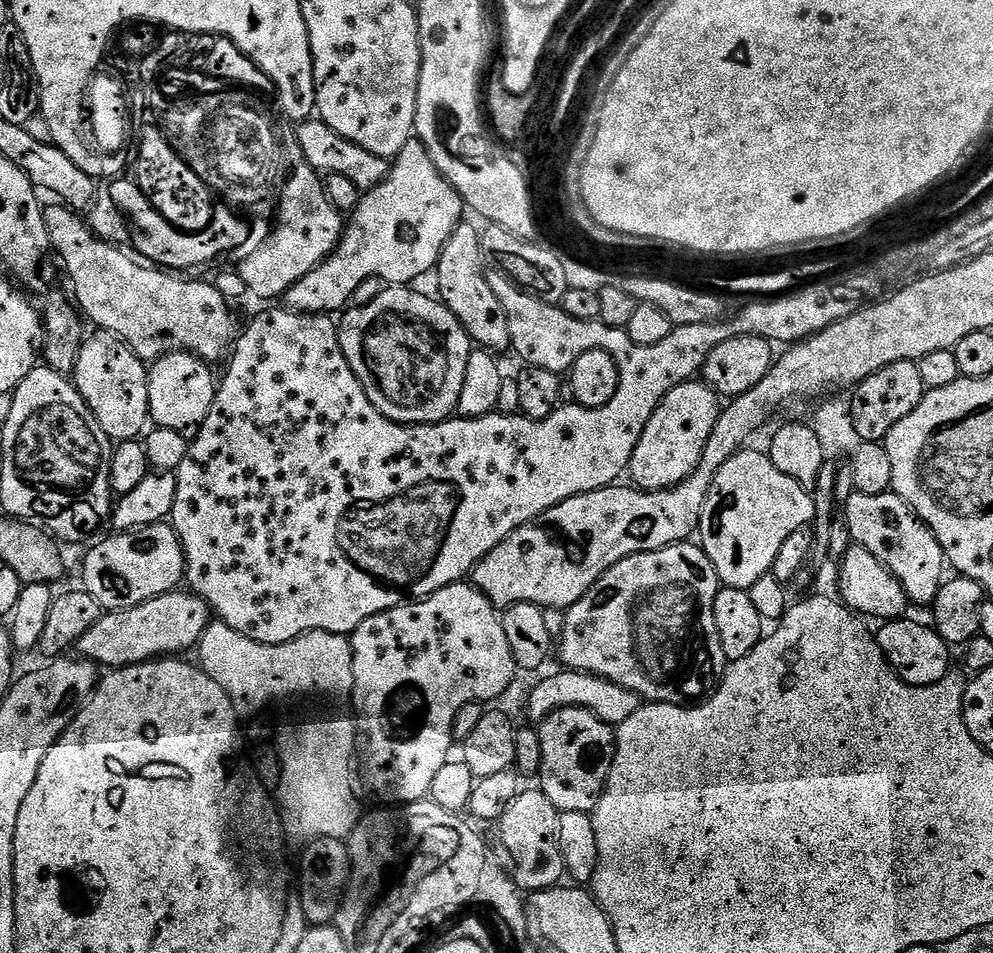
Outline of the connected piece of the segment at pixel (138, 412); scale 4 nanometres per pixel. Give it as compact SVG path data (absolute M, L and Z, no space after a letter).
M96 330L85 339L80 348L74 383L82 398L90 406L98 426L114 442L134 440L144 427L149 427L148 414L148 373L145 361L124 340L119 340L113 332Z

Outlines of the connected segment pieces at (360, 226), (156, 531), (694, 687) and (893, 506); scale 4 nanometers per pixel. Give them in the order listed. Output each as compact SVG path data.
M418 138L408 140L406 146L402 146L400 153L391 161L388 177L361 195L358 206L347 217L340 245L328 255L324 263L288 288L282 297L283 303L294 312L336 314L349 307L348 299L363 286L364 280L372 280L377 276L378 279L385 280L383 283L388 286L411 285L411 280L416 280L427 272L429 275L435 269L450 234L454 234L454 230L465 219L464 212L466 213L464 199L458 194L458 190L454 190L454 186L450 186L438 166L434 166L424 143Z
M168 522L134 532L116 532L109 540L94 545L84 560L83 587L104 610L138 606L150 598L177 591L184 583L184 551Z
M696 542L671 544L670 547L662 550L639 552L633 556L627 556L625 560L618 562L610 570L606 570L606 574L602 574L602 578L598 578L598 582L594 582L594 586L590 586L586 595L565 611L565 626L558 639L559 663L568 670L589 672L595 676L604 676L607 680L613 680L615 684L626 686L636 693L644 702L695 706L707 700L719 688L720 682L724 678L724 670L730 663L722 650L722 638L718 638L718 626L714 622L714 598L720 593L721 587L720 579L710 558Z
M891 490L882 494L857 491L842 505L842 513L849 523L853 541L870 550L878 562L892 571L894 578L902 582L902 590L906 590L909 601L913 605L932 605L946 579L944 551L942 546L938 546L938 538L934 538L931 530L916 517L904 499Z

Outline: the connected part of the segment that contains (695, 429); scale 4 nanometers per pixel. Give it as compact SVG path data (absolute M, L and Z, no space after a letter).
M693 378L687 380L685 384L674 386L674 390L670 390L670 394L662 398L658 410L654 410L650 422L646 422L646 430L642 430L642 438L632 455L631 483L645 492L663 492L664 489L676 488L682 481L687 480L696 471L700 460L704 457L706 442L710 442L710 434L718 422L721 411L721 397L699 379Z

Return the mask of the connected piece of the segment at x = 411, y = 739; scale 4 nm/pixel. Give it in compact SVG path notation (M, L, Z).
M461 582L451 584L442 590L438 590L426 600L405 602L396 608L386 610L382 614L374 614L374 618L366 618L362 626L358 626L350 636L352 642L352 703L354 705L354 719L356 722L356 756L358 757L358 780L364 783L364 788L376 800L385 800L388 806L412 804L415 800L425 799L431 793L434 786L434 777L442 766L450 763L453 755L454 718L458 716L458 710L467 704L475 704L483 701L483 696L503 697L504 692L517 679L518 669L514 662L514 654L510 650L510 641L506 638L506 630L501 613L487 600L480 591L471 583Z

